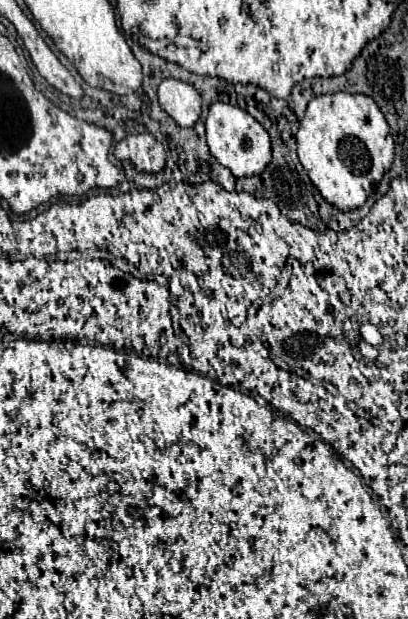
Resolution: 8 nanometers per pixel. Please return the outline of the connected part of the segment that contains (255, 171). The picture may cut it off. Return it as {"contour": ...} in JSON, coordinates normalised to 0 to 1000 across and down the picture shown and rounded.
{"contour":[[[525,166],[515,173],[510,192],[505,192],[505,228],[510,228],[515,247],[534,257],[539,267],[559,270],[574,286],[637,283],[667,257],[662,221],[652,208],[613,183],[574,170]]]}

